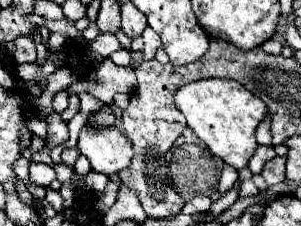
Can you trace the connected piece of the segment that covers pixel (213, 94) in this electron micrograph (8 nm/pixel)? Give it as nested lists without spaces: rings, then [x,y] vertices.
[[[205,78],[185,84],[175,94],[177,110],[187,118],[187,126],[207,144],[207,148],[235,170],[247,166],[257,150],[255,128],[265,118],[265,102],[241,84],[227,78]]]

